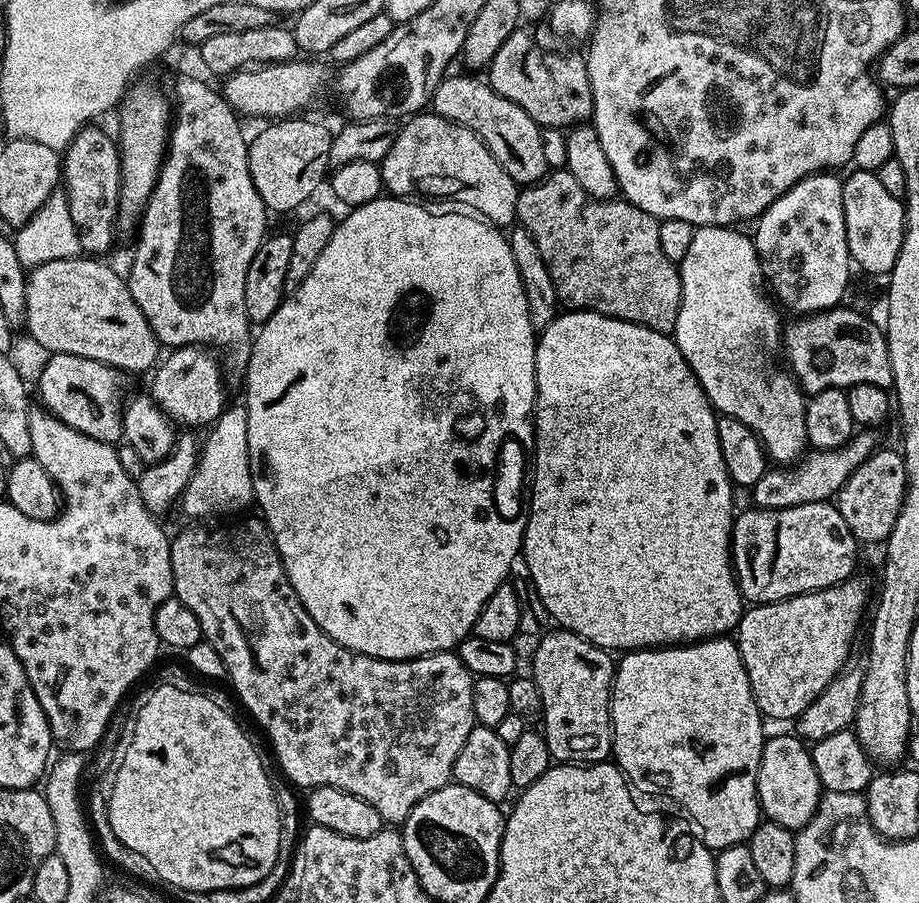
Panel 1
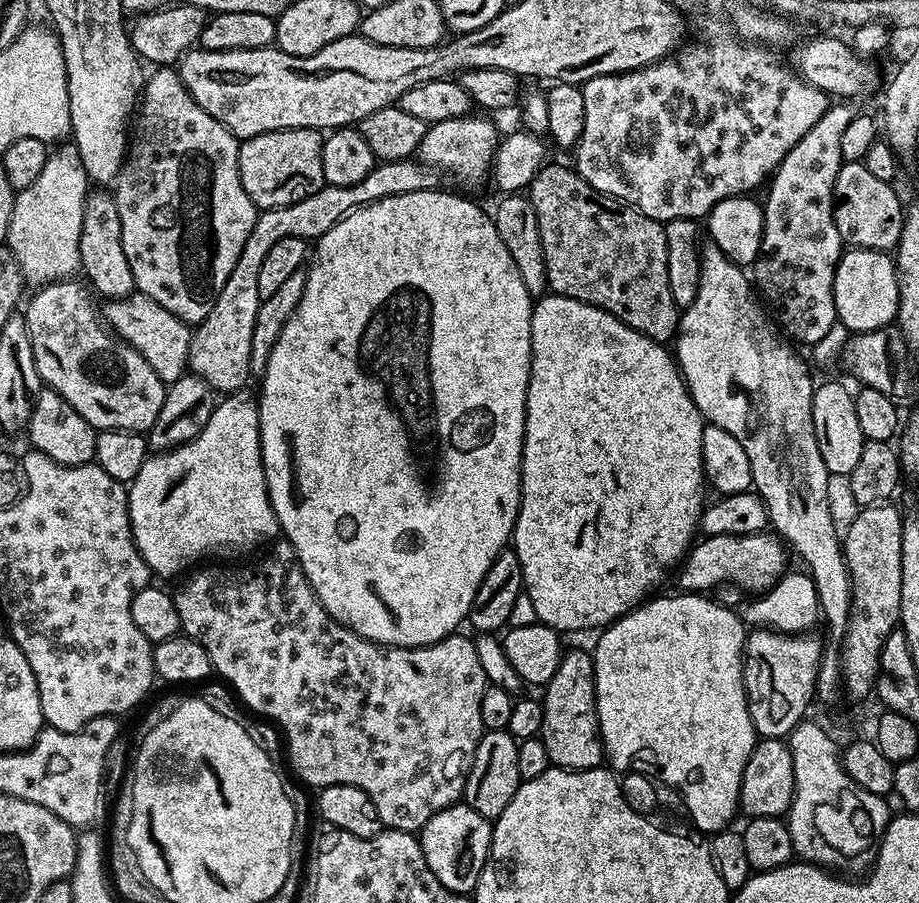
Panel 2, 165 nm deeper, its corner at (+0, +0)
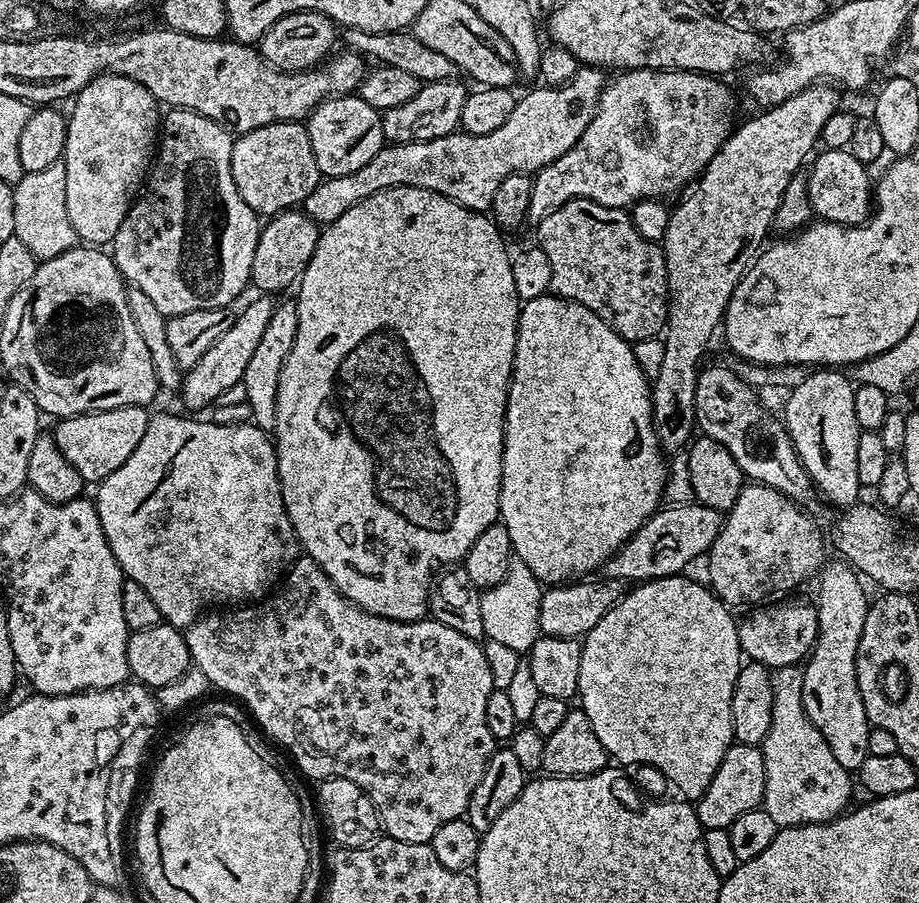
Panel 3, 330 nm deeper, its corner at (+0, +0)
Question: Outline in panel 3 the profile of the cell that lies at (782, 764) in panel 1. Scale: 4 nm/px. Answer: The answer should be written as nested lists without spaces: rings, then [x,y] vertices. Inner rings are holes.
[[[732,743],[718,765],[714,778],[710,778],[710,786],[695,801],[696,817],[701,828],[729,828],[734,818],[746,814],[746,810],[754,810],[764,803],[766,790],[766,762],[763,751],[755,744]]]

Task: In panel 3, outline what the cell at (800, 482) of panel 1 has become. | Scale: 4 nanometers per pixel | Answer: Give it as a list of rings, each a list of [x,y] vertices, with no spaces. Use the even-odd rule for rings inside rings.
[[[691,502],[661,507],[603,565],[603,575],[625,582],[643,582],[683,573],[691,560],[699,556],[701,559],[711,550],[721,523],[722,514],[705,504]]]

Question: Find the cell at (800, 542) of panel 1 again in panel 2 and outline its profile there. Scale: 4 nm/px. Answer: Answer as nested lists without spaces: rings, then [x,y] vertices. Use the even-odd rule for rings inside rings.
[[[768,530],[745,536],[704,536],[699,542],[693,543],[679,565],[675,573],[676,584],[680,587],[677,589],[684,594],[708,594],[711,593],[711,588],[716,590],[721,586],[735,586],[745,593],[763,594],[785,574],[787,555],[789,553],[784,541]]]

